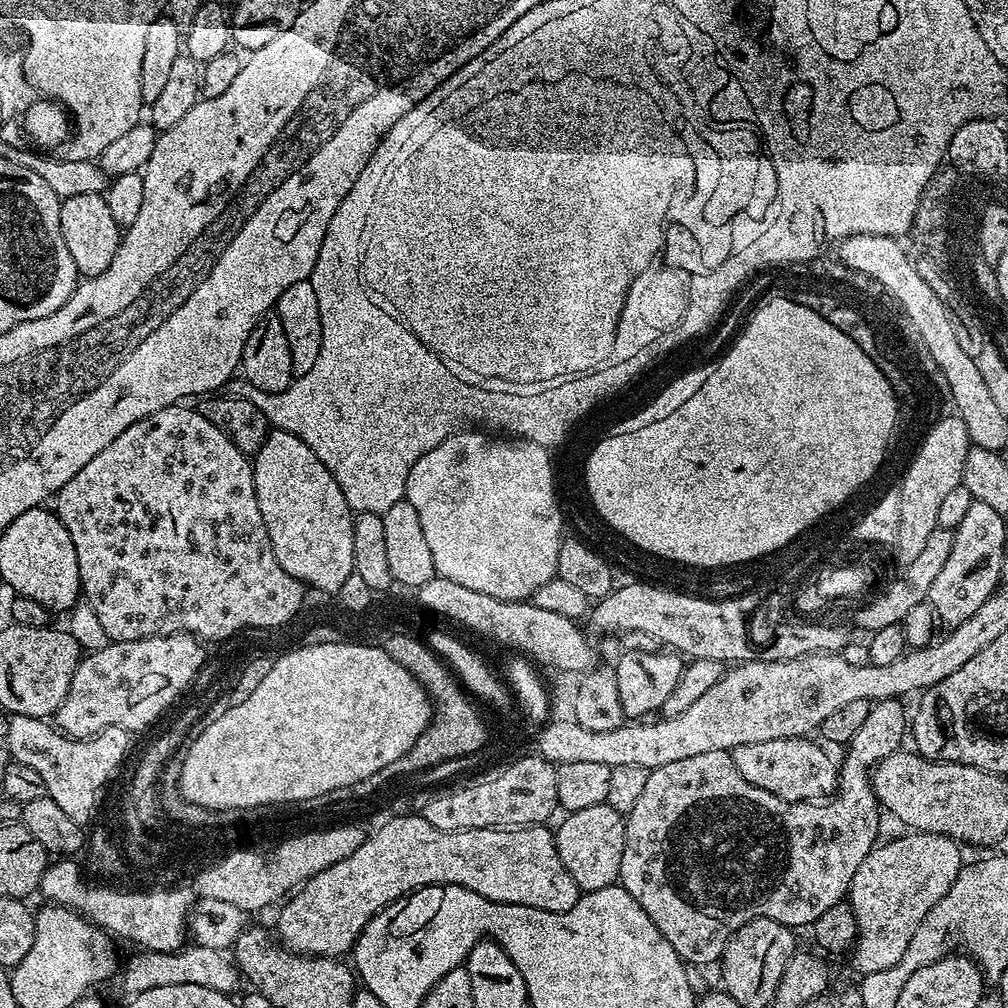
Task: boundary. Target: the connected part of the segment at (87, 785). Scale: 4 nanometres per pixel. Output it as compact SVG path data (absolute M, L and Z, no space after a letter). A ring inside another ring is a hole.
M8 716L9 757L15 763L30 766L30 770L42 774L46 795L58 802L58 807L81 826L87 825L92 815L91 820L97 815L113 783L112 775L127 758L132 740L130 733L118 726L110 726L85 740L74 740L39 716Z

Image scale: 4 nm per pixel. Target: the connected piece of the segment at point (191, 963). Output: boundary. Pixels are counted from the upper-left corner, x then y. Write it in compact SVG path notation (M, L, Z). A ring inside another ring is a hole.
M188 946L179 952L150 952L136 950L123 965L118 981L128 994L154 990L158 986L206 986L210 990L218 990L229 994L242 984L242 976L235 963L227 960L227 955L218 950L210 950L199 946ZM192 947L192 948L191 948ZM128 964L128 965L127 965ZM124 972L124 973L123 973Z

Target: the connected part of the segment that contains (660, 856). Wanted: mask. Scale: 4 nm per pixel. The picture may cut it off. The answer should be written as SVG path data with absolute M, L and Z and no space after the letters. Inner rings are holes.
M893 698L890 700L878 700L872 704L870 714L866 714L865 720L862 721L862 727L858 730L858 734L854 734L852 741L846 745L846 751L848 752L844 756L844 761L841 759L838 764L838 779L836 781L836 790L834 795L827 802L809 802L807 800L799 800L796 804L791 804L788 800L783 800L781 796L775 796L770 794L770 790L762 790L758 786L754 786L750 782L746 782L746 778L742 778L742 774L738 774L738 770L734 766L732 761L731 751L723 752L722 750L710 750L706 754L694 754L694 758L682 758L682 762L670 762L667 766L658 766L651 769L646 778L646 786L642 790L642 794L638 798L638 803L635 804L634 810L630 810L626 814L624 822L624 849L622 850L622 862L620 863L620 879L618 881L619 887L624 888L630 894L630 898L634 898L634 902L638 902L638 906L642 906L642 910L646 910L646 914L650 914L650 922L654 922L654 926L658 926L658 930L662 930L662 938L666 938L666 942L670 942L670 946L674 946L674 950L680 956L680 959L684 961L688 966L704 966L700 964L712 964L715 965L719 961L720 957L724 955L724 947L726 942L731 936L733 936L740 927L746 922L750 922L754 918L770 918L774 922L782 922L787 924L789 928L793 930L800 930L800 927L811 926L818 917L823 914L825 910L830 910L830 906L841 903L847 897L848 888L852 884L854 874L858 870L858 866L862 866L862 862L866 858L866 854L870 854L874 845L877 843L876 835L880 832L880 816L882 817L882 809L876 802L876 795L872 789L871 771L875 768L876 763L882 758L886 758L890 754L901 751L903 740L906 740L906 733L910 728L910 716L904 708L899 699Z

